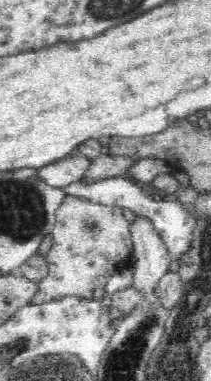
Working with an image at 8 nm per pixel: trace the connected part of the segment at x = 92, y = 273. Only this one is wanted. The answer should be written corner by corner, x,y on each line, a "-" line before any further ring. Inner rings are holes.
67,195
58,207
57,221
51,232
52,247
46,255
49,273
39,282
31,303
48,303
66,296
92,300
94,289
105,288
114,275
128,269
134,247
130,227
122,208

